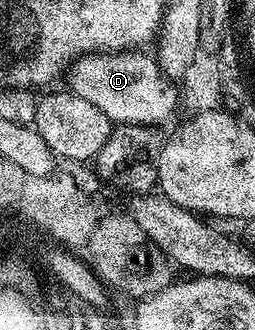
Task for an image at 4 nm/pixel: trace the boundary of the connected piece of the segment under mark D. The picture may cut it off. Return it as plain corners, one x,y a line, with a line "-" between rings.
141,50
98,51
75,58
67,72
71,92
101,108
112,124
154,126
175,110
178,93
160,71
158,61

